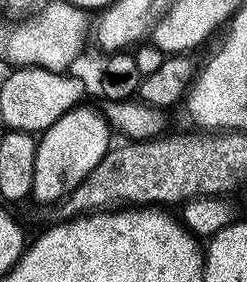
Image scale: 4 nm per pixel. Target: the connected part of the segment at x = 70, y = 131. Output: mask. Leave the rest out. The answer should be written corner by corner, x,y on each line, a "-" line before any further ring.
90,103
78,105
72,111
60,115
52,127
48,127
37,138
36,167
32,170
31,194
33,200
53,207
67,197
84,179
88,179
88,171
104,159
104,155
112,148
112,130
106,114
101,108
93,109

